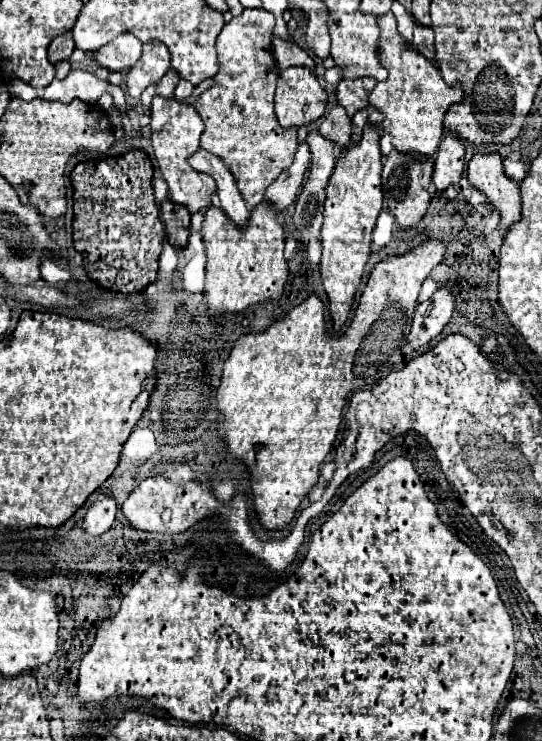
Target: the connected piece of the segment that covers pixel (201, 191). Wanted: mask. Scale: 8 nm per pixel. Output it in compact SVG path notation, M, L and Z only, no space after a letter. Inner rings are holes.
M154 96L152 106L150 106L150 116L152 116L150 128L152 128L154 156L156 156L156 162L160 166L160 172L164 176L164 180L168 182L172 202L186 204L186 208L192 214L198 212L200 208L208 208L210 206L210 194L216 190L214 178L206 176L204 172L194 170L186 162L186 158L190 154L194 154L198 150L198 146L200 146L200 136L204 132L202 118L192 108L192 104L180 102L176 98L162 98L162 96Z

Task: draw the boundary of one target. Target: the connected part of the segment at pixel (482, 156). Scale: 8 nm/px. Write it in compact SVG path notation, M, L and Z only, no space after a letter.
M476 152L468 162L468 180L500 210L500 230L506 232L520 218L520 184L504 172L502 156L498 152Z

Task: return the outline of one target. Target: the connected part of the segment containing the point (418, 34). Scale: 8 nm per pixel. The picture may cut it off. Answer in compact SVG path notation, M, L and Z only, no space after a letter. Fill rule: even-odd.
M414 22L414 40L412 42L420 54L434 60L434 32L428 26Z

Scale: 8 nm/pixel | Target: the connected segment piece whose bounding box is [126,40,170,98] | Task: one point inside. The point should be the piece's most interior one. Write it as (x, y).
(155, 60)

